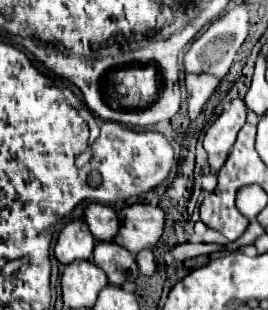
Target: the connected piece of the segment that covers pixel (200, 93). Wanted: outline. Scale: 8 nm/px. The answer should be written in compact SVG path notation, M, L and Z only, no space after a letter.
M188 74L184 80L186 92L188 92L188 118L194 120L202 106L208 102L208 98L212 96L212 92L216 90L216 86L220 84L218 78L208 76L208 74Z

